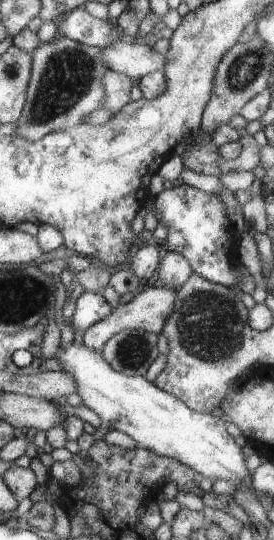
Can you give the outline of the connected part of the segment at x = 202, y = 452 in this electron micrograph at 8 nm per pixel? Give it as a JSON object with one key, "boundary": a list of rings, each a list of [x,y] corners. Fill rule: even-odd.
{"boundary":[[[73,341],[70,346],[59,344],[55,357],[62,368],[75,377],[78,394],[84,404],[100,417],[101,423],[109,430],[124,432],[143,449],[179,461],[212,481],[230,480],[236,490],[241,490],[243,478],[254,473],[247,468],[245,449],[237,444],[227,430],[227,423],[218,416],[194,411],[185,401],[160,389],[147,377],[120,373],[103,353],[95,352],[85,344]]]}

